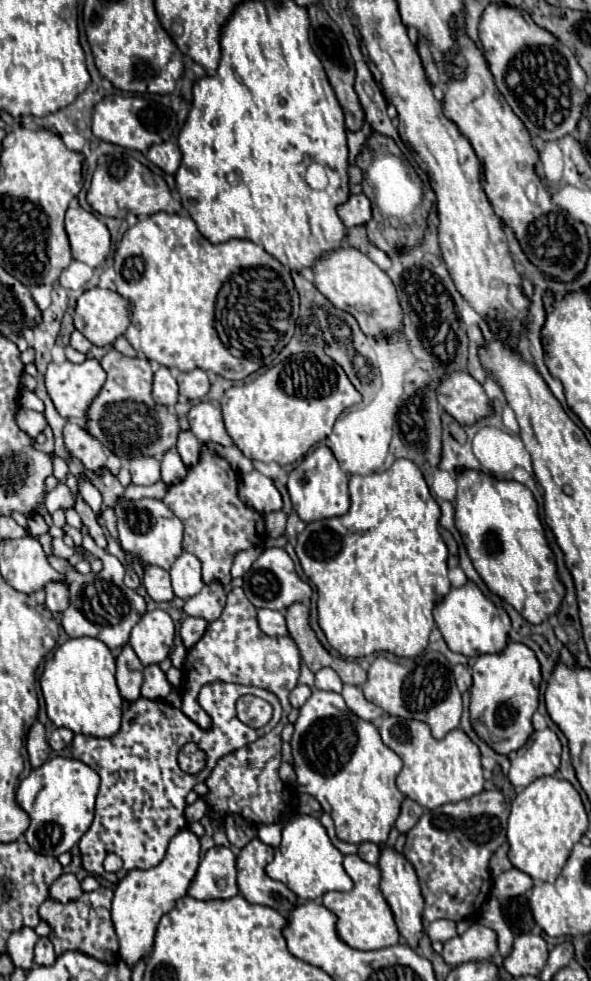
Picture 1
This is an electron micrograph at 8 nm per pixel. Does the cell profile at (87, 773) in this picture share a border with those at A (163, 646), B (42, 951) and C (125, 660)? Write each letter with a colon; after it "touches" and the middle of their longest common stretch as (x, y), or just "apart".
A: apart
B: apart
C: apart

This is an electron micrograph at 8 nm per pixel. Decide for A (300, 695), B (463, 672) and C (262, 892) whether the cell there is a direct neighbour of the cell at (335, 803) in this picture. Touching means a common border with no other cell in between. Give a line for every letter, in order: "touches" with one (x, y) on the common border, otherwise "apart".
A: touches (307, 699)
B: apart
C: apart

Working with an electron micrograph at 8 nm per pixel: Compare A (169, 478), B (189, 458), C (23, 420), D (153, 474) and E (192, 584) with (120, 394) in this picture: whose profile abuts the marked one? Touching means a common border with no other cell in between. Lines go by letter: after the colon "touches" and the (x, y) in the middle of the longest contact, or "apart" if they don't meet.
A: touches (166, 452)
B: touches (176, 438)
C: apart
D: touches (142, 456)
E: apart

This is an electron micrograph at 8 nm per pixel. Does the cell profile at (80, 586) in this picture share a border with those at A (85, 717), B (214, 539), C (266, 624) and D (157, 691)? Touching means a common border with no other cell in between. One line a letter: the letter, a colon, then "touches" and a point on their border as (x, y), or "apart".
A: touches (93, 637)
B: apart
C: apart
D: apart

